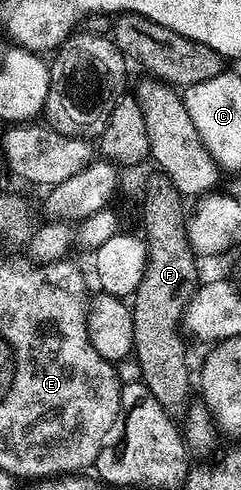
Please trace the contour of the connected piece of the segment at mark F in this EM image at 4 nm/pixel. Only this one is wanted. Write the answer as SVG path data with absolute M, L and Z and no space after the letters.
M153 242L153 262L145 259L143 280L139 280L139 288L131 295L133 354L141 365L139 378L151 396L155 396L170 412L184 411L191 396L185 342L181 339L179 327L185 317L185 306L199 285L197 263L189 242Z

